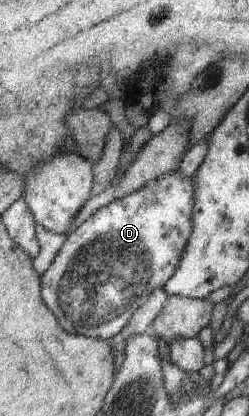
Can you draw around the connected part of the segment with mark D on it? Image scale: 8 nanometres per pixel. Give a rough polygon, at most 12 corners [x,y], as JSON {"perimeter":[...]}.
{"perimeter":[[194,176],[90,215],[42,274],[73,335],[118,339],[179,270]]}

